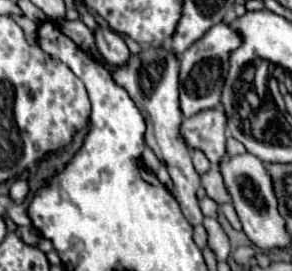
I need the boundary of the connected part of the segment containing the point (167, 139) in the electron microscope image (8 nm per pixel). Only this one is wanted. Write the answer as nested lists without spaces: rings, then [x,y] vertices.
[[[149,45],[139,55],[131,55],[127,67],[113,67],[111,77],[117,85],[127,89],[129,97],[135,101],[139,111],[147,121],[145,141],[155,151],[155,155],[167,165],[167,171],[173,179],[173,197],[177,199],[183,215],[195,227],[203,221],[203,213],[199,209],[197,189],[201,187],[201,177],[191,163],[191,149],[181,137],[183,113],[179,107],[179,59],[161,45]]]

